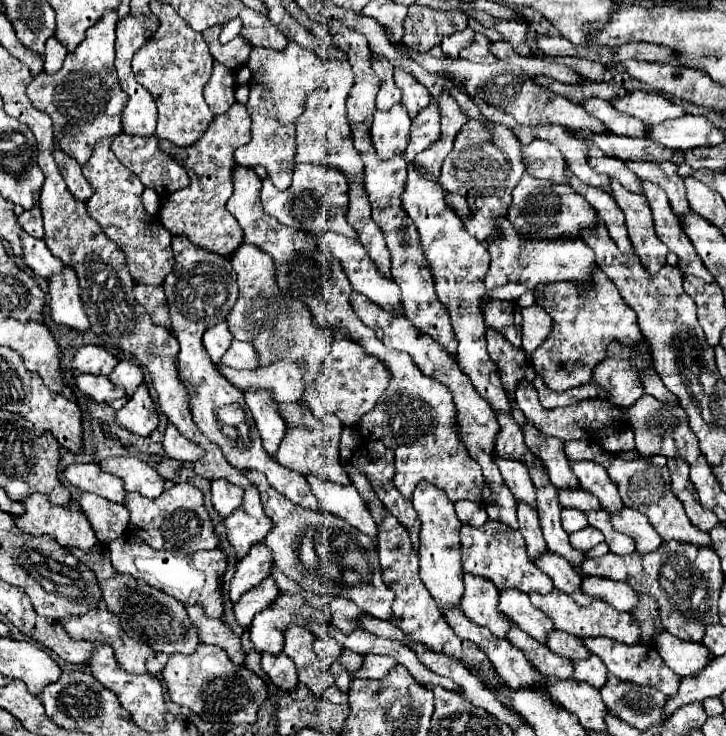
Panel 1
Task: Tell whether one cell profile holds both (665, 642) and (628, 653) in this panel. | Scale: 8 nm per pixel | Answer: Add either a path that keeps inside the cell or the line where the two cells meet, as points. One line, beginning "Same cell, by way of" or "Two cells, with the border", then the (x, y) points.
Two cells, with the border (655, 647), (662, 660), (666, 663), (666, 666), (672, 672), (681, 676), (681, 678)

